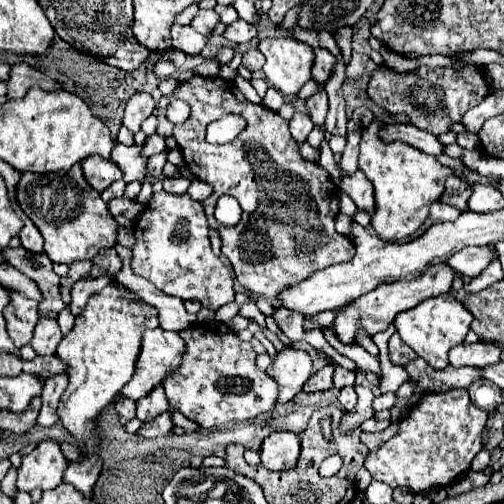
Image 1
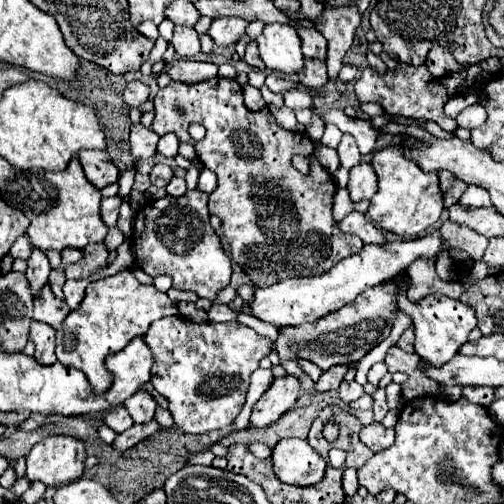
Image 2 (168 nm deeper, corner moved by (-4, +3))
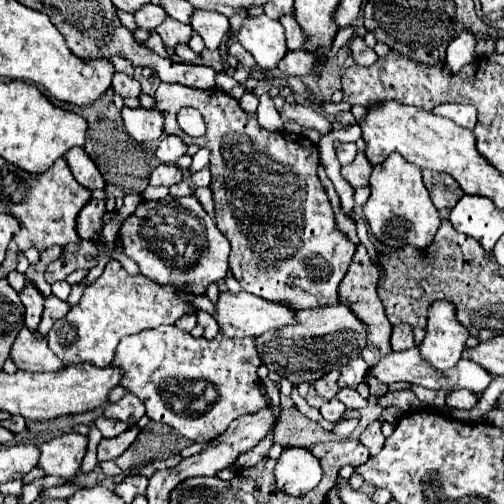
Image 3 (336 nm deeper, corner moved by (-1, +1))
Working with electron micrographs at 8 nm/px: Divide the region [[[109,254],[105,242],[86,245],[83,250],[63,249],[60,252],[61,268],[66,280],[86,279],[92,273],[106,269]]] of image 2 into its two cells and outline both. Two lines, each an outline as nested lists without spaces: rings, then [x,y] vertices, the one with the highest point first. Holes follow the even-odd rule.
[[[105,242],[86,245],[82,252],[79,262],[61,267],[66,280],[86,279],[92,273],[107,268],[110,252]]]
[[[66,248],[63,249],[62,252],[60,252],[60,256],[61,256],[61,267],[62,267],[79,262],[79,259],[83,257],[83,252],[80,249]]]

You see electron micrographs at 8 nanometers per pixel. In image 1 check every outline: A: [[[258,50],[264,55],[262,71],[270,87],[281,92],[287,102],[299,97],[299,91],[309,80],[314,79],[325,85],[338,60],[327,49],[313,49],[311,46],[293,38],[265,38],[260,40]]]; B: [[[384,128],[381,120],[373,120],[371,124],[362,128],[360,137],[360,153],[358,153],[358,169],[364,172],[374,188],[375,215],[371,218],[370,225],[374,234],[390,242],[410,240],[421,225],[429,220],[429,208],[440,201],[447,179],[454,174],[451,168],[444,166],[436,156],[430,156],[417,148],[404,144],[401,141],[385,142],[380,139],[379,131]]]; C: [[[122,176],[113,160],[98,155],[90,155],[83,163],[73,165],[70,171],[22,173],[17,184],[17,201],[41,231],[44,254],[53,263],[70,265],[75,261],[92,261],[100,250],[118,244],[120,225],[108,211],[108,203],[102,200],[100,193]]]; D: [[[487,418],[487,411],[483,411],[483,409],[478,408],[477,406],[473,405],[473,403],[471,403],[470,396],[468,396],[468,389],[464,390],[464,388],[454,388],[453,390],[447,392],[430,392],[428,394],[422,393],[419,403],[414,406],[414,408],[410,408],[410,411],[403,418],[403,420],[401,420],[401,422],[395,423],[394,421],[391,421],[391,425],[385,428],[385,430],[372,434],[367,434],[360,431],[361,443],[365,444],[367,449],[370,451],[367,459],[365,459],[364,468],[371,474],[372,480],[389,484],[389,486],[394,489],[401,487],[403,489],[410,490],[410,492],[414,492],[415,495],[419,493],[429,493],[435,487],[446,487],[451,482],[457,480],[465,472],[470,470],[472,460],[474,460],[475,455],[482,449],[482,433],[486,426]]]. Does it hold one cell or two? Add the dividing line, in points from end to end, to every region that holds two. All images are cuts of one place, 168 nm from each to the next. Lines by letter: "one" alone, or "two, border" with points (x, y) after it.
A: two, border (314, 49), (314, 61), (310, 69), (312, 78)
B: one
C: two, border (80, 164), (86, 181), (100, 192)
D: two, border (398, 423), (397, 431), (379, 447), (370, 451)

